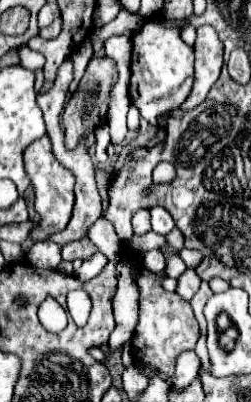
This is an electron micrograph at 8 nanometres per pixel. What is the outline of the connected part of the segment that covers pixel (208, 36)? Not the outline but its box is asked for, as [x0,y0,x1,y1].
[181,25,223,111]

